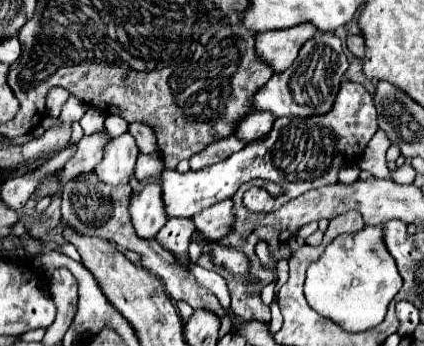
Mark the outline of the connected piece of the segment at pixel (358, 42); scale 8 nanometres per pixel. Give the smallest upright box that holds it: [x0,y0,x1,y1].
[346,34,366,58]

